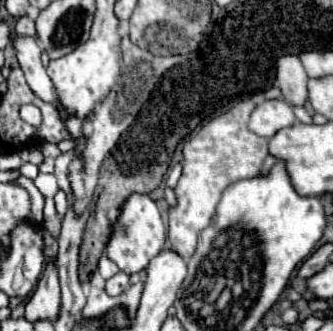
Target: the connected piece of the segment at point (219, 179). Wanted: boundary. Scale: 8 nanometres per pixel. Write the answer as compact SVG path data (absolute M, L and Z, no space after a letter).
M247 98L229 112L201 126L183 148L183 176L175 188L177 206L169 210L169 240L175 252L189 260L197 248L197 236L211 224L223 190L243 178L255 178L267 158L267 138L255 136L249 128L249 116L255 104Z

